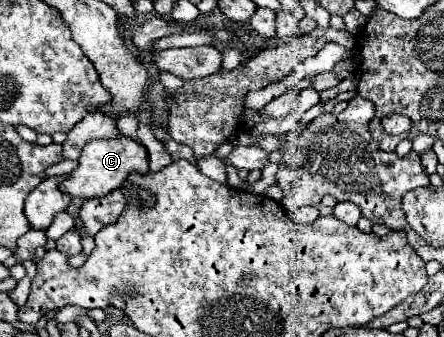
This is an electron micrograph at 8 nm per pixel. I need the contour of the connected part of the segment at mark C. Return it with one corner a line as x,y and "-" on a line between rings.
120,137
120,139
100,139
100,141
90,141
84,145
84,151
80,155
80,165
76,171
70,173
70,177
60,185
60,189
72,197
80,199
92,199
92,197
104,197
110,191
118,189
124,185
124,179
132,171
140,171
140,175
148,173
148,151
144,145
130,137

